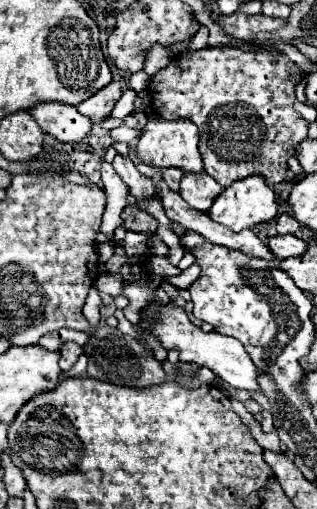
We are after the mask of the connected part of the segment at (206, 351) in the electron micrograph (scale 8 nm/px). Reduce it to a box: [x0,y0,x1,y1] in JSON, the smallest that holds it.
[141,306,263,394]

